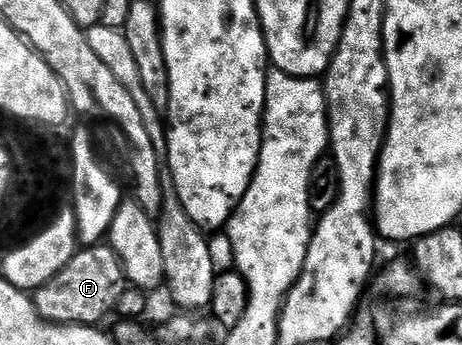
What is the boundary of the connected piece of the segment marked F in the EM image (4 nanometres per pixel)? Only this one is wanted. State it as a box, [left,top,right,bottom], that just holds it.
[33,245,127,324]

